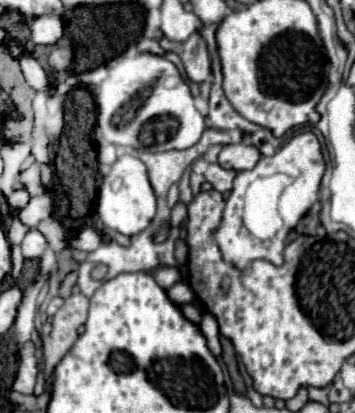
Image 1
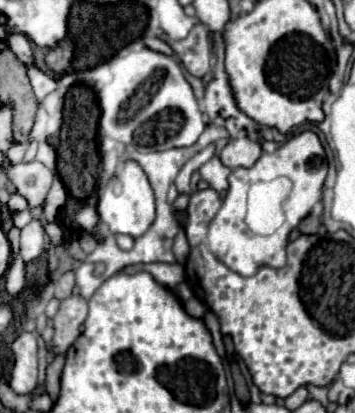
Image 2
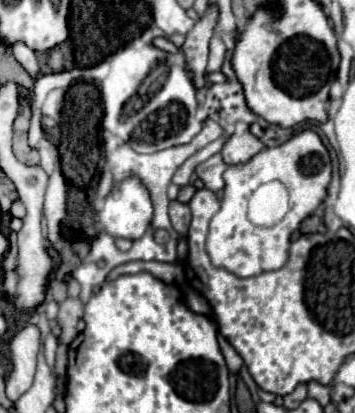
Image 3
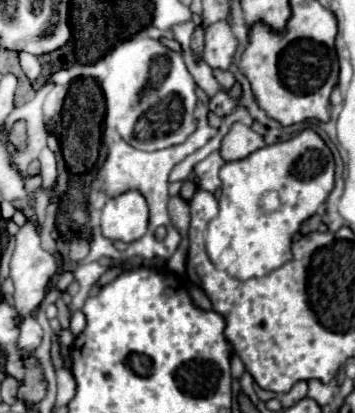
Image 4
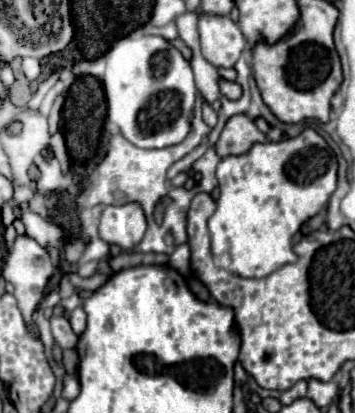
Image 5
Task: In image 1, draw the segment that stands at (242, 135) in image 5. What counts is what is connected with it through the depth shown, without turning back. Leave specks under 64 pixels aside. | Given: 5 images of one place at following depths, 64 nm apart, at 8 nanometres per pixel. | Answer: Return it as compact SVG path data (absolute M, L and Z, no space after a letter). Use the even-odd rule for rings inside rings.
M226 144L218 156L218 164L228 170L250 170L260 160L260 150L246 144Z

